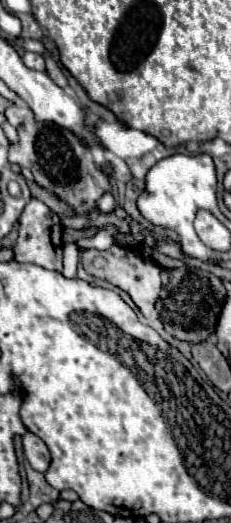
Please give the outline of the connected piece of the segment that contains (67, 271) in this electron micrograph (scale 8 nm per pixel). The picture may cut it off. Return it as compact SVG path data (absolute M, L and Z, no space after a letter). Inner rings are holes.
M70 243L70 245L64 245L64 277L72 279L76 277L76 267L78 267L78 255L80 255L80 249Z

